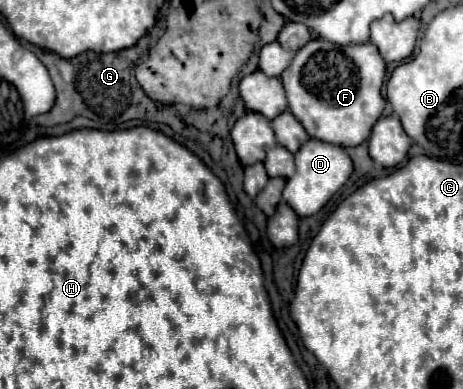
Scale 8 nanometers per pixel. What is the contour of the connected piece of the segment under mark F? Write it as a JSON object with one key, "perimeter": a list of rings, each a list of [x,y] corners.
{"perimeter":[[[323,38],[307,42],[281,74],[293,116],[311,138],[337,146],[359,146],[369,138],[373,122],[377,122],[385,108],[381,96],[383,78],[385,62],[377,46],[371,42],[337,46]]]}

